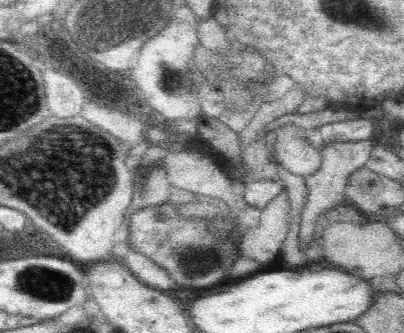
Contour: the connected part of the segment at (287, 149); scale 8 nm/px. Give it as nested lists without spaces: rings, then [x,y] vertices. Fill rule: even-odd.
[[[285,124],[275,129],[277,134],[274,151],[278,163],[287,171],[307,177],[321,165],[321,154],[307,140],[305,129],[294,124]]]

